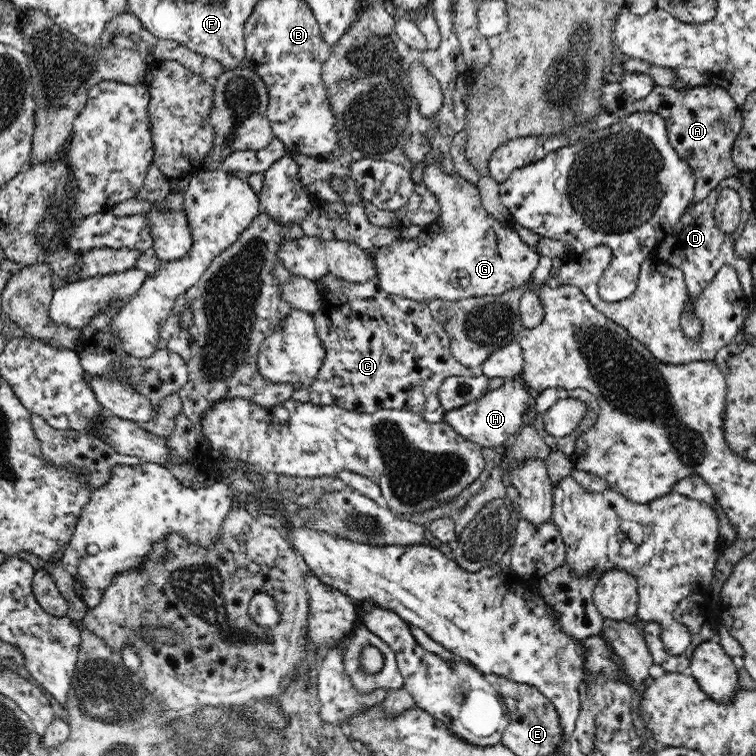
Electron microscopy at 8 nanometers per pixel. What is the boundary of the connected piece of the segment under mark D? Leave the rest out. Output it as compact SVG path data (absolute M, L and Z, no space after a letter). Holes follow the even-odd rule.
M741 176L740 178L724 178L720 182L720 188L710 191L704 200L696 202L694 206L688 206L686 212L674 225L670 236L659 243L653 255L655 259L661 260L668 265L674 265L684 273L685 283L689 291L689 308L682 312L680 316L680 328L685 338L688 339L697 339L701 331L701 322L695 316L695 312L692 311L692 304L694 304L694 300L702 294L702 290L706 288L706 285L711 282L714 276L716 276L716 272L724 264L728 264L736 270L745 295L750 299L754 297L755 289L751 274L751 262L748 258L742 258L735 254L735 243L740 239L740 230L744 228L744 224L746 224L752 211L754 211L752 194L750 189L741 182ZM720 188L735 190L741 198L741 220L739 227L728 236L720 232L714 222L714 206L716 206L716 199L719 195Z

